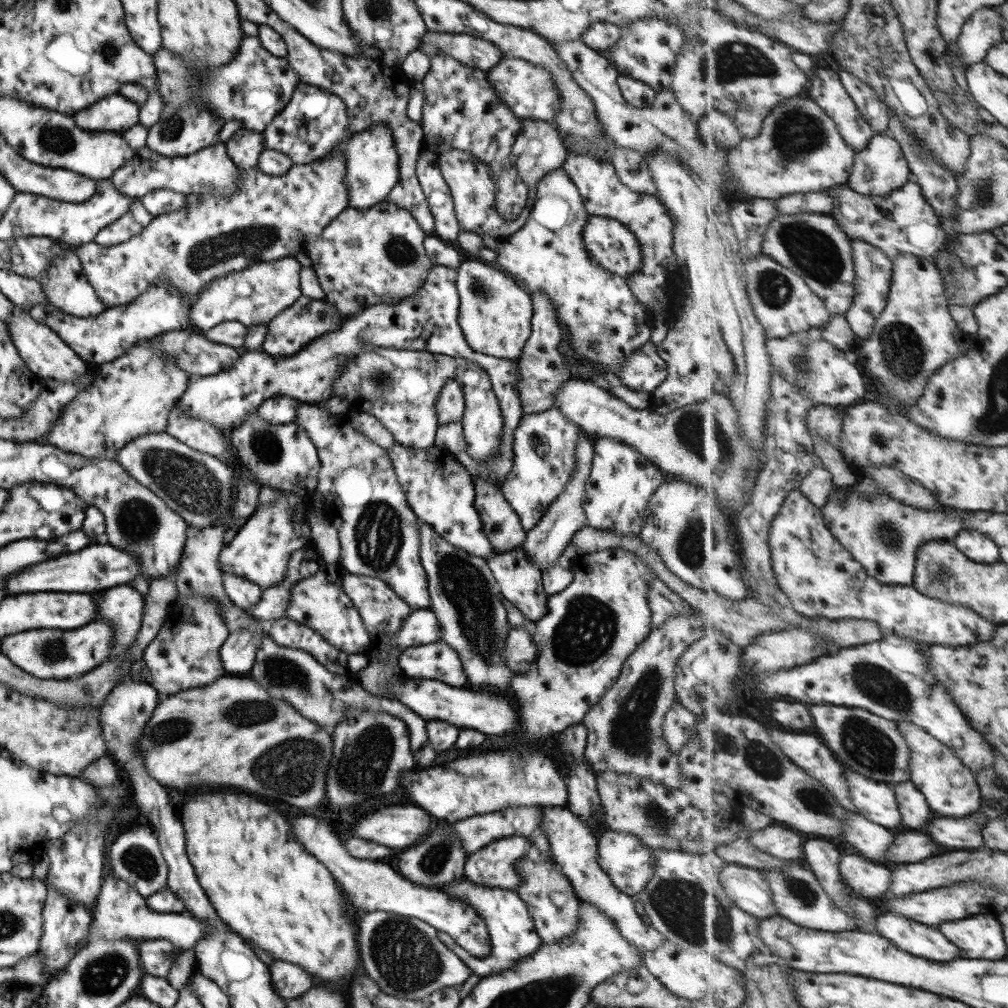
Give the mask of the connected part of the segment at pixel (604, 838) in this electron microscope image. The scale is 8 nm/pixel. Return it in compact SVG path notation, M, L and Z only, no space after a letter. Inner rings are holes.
M606 830L597 840L597 859L600 868L609 875L613 885L630 897L646 890L656 866L652 847L642 844L633 834L615 830Z

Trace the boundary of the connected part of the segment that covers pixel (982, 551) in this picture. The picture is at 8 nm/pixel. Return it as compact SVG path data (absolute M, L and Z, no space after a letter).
M964 529L955 540L960 550L975 562L995 564L1002 561L1001 546L980 529Z

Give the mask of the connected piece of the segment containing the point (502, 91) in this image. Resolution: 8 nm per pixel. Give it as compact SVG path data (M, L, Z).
M504 56L496 65L488 70L489 82L494 85L498 97L512 109L515 115L521 119L554 121L554 114L558 114L560 110L560 91L550 70L512 56Z

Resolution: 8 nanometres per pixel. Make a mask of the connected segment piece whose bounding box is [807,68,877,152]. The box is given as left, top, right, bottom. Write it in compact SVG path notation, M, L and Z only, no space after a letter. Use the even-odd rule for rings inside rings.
M817 68L812 79L807 95L828 111L838 123L842 136L854 149L860 152L869 148L877 130L858 108L853 95L845 88L840 72Z

